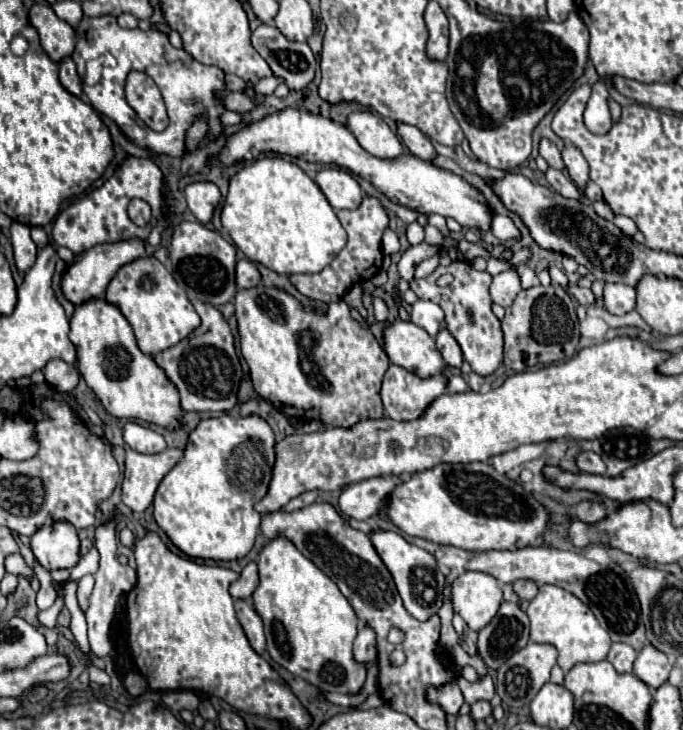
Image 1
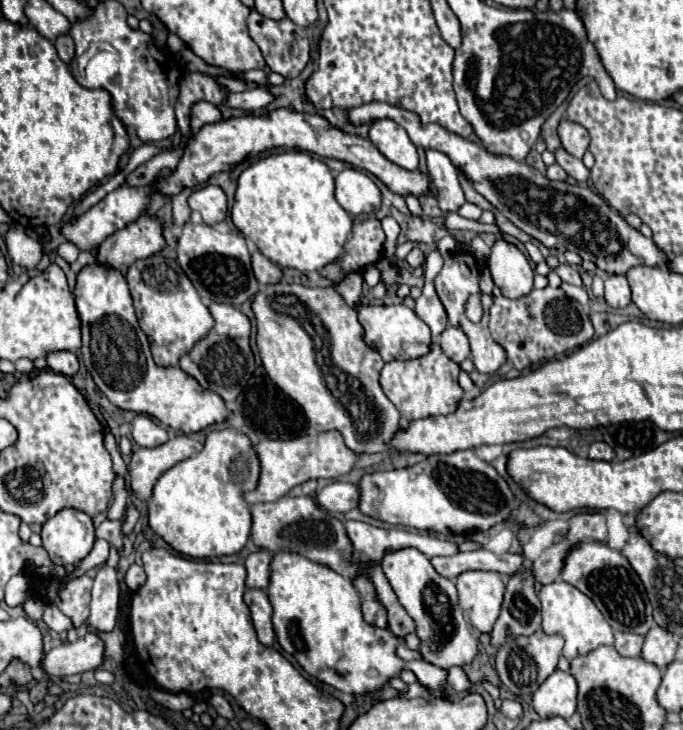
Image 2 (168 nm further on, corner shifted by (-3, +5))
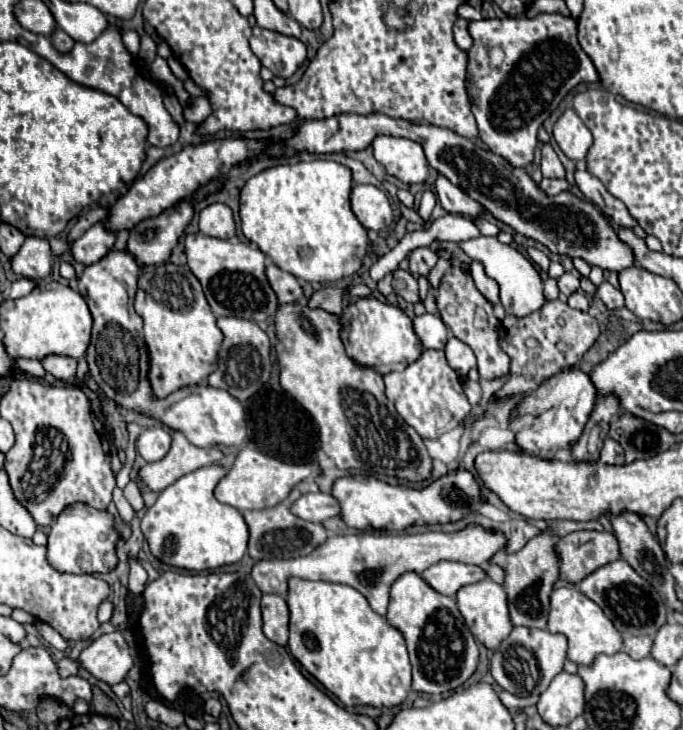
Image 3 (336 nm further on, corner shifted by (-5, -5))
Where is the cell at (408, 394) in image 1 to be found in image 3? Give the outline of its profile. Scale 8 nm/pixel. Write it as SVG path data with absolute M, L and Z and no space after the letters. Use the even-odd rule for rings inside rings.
M424 350L422 356L402 372L384 376L386 396L396 406L396 412L422 438L440 438L456 428L470 412L470 402L462 390L460 376L446 362L444 350Z

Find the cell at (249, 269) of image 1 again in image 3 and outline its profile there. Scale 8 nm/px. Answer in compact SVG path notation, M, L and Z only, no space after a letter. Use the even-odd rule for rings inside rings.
M270 258L266 260L266 278L268 278L272 290L276 292L280 304L296 302L296 300L302 298L302 286L300 286L300 282L292 274L280 270Z

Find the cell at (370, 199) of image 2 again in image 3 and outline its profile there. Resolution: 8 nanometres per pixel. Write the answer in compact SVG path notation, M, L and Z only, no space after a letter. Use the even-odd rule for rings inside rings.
M354 184L350 194L350 204L354 216L366 230L380 232L388 228L394 220L392 206L386 194L372 184Z

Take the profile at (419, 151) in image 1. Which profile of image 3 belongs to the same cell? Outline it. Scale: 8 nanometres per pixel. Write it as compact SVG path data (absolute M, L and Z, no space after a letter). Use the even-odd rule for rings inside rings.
M438 176L438 180L434 182L436 186L436 194L438 194L438 202L442 204L442 208L450 214L462 214L468 217L481 217L484 208L474 202L464 190L460 190L458 186L454 186L448 178Z

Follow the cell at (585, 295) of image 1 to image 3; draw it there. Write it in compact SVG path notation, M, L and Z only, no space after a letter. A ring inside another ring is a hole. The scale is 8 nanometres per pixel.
M566 272L566 274L562 274L562 276L558 278L558 286L560 286L560 292L562 292L562 294L570 296L572 292L576 292L576 290L580 288L580 280L578 280L576 276L572 276L570 272Z

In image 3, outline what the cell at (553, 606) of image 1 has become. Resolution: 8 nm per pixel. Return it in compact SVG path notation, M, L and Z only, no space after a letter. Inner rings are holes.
M566 586L552 592L548 630L552 634L564 634L568 638L568 660L576 664L590 666L598 654L616 654L622 650L622 638L618 630L614 630L614 624L604 616L602 608L590 602L590 598L586 598L582 592L578 592L576 586Z

